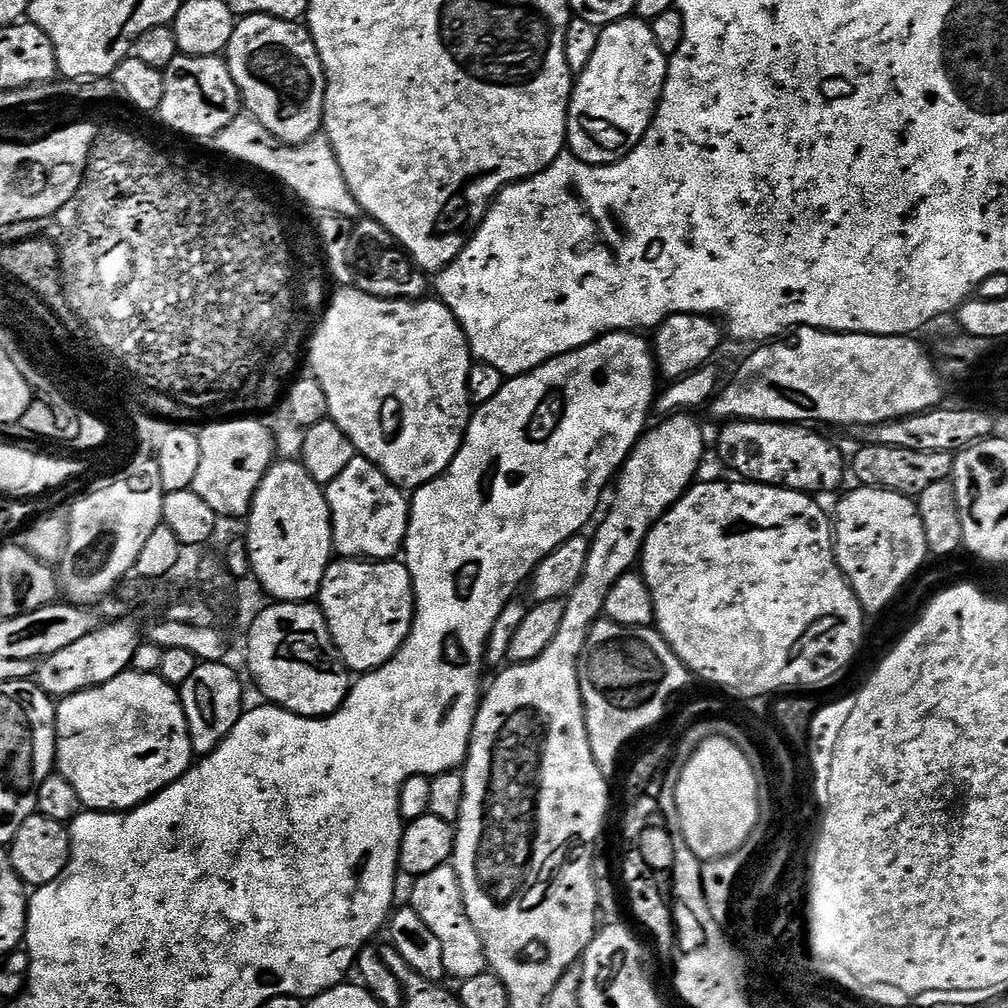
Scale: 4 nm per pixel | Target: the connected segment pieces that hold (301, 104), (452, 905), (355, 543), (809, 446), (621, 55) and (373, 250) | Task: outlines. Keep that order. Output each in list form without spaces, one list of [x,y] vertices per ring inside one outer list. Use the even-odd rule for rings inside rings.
[[[245,16],[237,23],[234,34],[230,38],[226,49],[226,59],[228,61],[230,74],[234,78],[234,82],[240,91],[240,98],[247,115],[253,116],[258,123],[266,126],[266,130],[270,130],[270,134],[274,134],[279,138],[281,145],[295,146],[305,144],[306,141],[311,140],[313,136],[321,131],[324,123],[324,67],[320,61],[320,55],[316,49],[314,38],[303,23],[295,20],[283,20],[277,16]]]
[[[451,863],[438,866],[438,870],[430,870],[430,874],[415,877],[412,888],[411,908],[418,918],[430,926],[430,931],[438,937],[442,946],[442,962],[444,971],[456,982],[469,980],[482,974],[488,968],[488,959],[484,956],[482,938],[478,938],[478,930],[474,930],[474,922],[466,914],[466,906],[462,898],[462,886],[458,882],[458,874]]]
[[[357,454],[350,466],[327,484],[326,495],[332,515],[332,547],[341,557],[391,560],[403,549],[410,500],[374,462]]]
[[[730,420],[723,425],[720,437],[716,440],[716,452],[720,460],[736,472],[737,477],[753,484],[773,484],[775,488],[789,488],[795,492],[832,492],[846,476],[846,456],[843,456],[830,441],[816,432],[811,432],[811,427],[801,426],[796,422],[765,422],[762,420]]]
[[[625,18],[603,25],[590,66],[578,73],[572,85],[567,151],[587,164],[616,164],[630,154],[656,117],[668,61],[654,42],[651,23]]]
[[[371,218],[357,219],[350,238],[348,261],[352,271],[352,284],[360,292],[383,300],[422,300],[430,288],[429,277],[413,261],[412,257],[395,243],[390,234]]]

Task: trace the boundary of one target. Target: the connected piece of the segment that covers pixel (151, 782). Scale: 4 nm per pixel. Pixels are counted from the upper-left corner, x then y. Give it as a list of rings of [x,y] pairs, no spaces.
[[[127,671],[102,686],[63,697],[56,704],[56,763],[59,775],[74,786],[81,805],[93,812],[127,812],[145,804],[194,763],[194,753],[179,691],[154,672]]]

